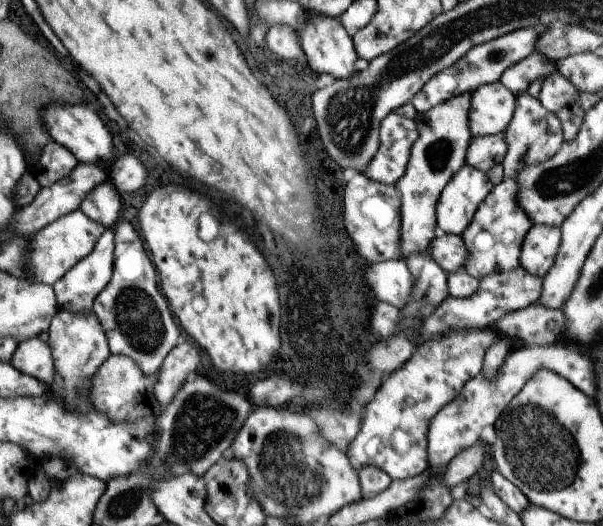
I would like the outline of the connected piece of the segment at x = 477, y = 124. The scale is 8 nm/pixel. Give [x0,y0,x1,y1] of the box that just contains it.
[468,80,517,136]

